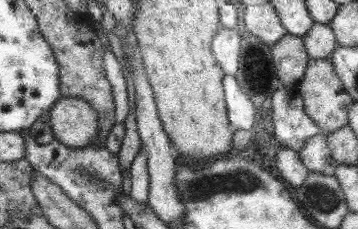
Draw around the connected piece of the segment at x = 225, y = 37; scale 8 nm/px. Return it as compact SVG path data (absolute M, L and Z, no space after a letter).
M222 26L221 30L216 32L212 40L212 52L224 69L225 75L235 76L235 72L239 70L239 48L241 48L241 35L236 27Z

